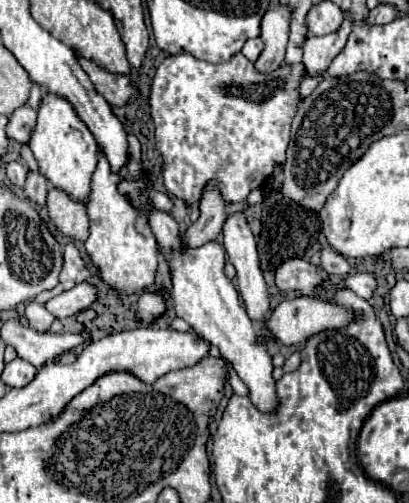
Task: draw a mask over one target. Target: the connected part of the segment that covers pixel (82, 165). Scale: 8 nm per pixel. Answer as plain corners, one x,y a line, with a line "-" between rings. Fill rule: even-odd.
44,93
38,107
38,121
30,137
30,149
38,161
40,173
72,199
88,199
90,177
96,169
96,139
86,123
76,115
72,103
60,95

